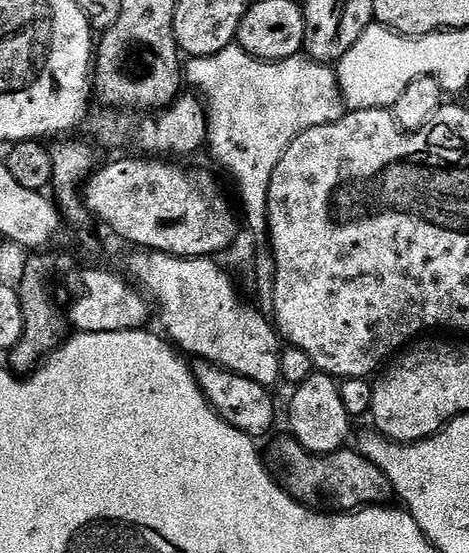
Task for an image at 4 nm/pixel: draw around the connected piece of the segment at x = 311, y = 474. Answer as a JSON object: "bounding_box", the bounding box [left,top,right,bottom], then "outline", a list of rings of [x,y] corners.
{"bounding_box":[275,437,392,513],"outline":[[[286,437],[275,447],[275,459],[283,470],[282,486],[304,505],[315,505],[318,499],[328,499],[332,508],[346,513],[365,507],[383,505],[392,498],[389,477],[373,461],[355,449],[335,451],[331,455],[312,455],[293,437]]]}

